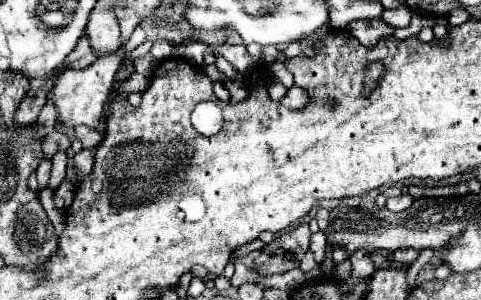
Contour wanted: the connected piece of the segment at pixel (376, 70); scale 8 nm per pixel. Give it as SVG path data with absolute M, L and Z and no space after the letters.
M372 62L367 66L366 77L364 82L365 94L368 95L378 84L384 72L382 62Z

